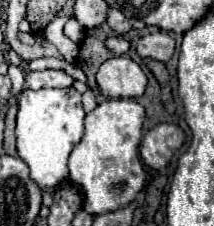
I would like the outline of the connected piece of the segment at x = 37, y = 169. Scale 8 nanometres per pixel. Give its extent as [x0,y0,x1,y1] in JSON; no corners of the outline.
[16,88,84,192]

